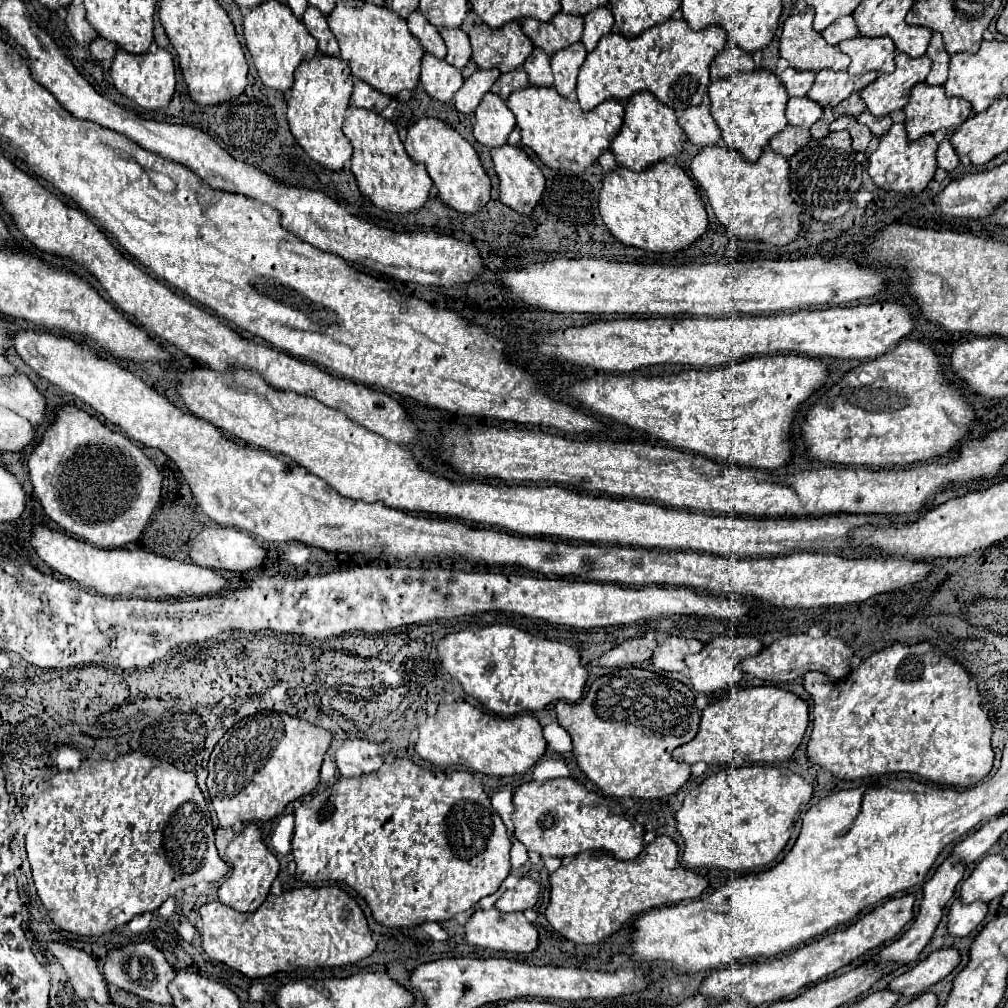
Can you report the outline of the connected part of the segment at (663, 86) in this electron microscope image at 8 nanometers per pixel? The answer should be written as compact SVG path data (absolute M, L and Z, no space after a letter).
M670 19L662 25L654 25L634 39L610 33L588 53L578 75L576 99L582 111L592 111L608 99L628 101L634 93L648 91L680 115L686 107L702 103L702 95L710 85L710 63L714 55L722 51L726 39L724 27L712 25L704 31L692 31L684 19Z

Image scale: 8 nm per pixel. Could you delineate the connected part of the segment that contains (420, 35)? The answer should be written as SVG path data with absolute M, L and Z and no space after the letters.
M414 11L408 17L408 27L410 27L410 33L422 43L426 53L434 55L436 59L446 57L446 45L444 45L440 33L434 29L434 25L426 23L426 19L420 15L420 11Z

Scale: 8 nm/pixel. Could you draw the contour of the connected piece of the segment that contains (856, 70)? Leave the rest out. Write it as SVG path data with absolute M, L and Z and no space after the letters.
M854 37L838 45L842 53L846 53L852 63L848 65L850 75L864 75L868 71L892 73L894 71L894 55L896 47L888 37Z

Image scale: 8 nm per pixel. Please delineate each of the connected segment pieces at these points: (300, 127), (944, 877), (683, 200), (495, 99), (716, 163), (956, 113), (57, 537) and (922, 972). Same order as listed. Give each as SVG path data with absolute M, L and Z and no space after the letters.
M316 55L310 61L304 61L296 69L294 85L290 89L290 101L286 109L288 127L294 135L294 141L310 155L310 159L330 171L340 171L352 159L352 145L342 133L342 123L346 109L350 105L352 91L352 73L350 67L338 57Z
M950 855L934 873L934 877L924 885L924 897L922 897L922 903L920 903L920 911L918 911L918 917L916 921L910 925L910 929L898 939L894 941L892 945L888 945L886 949L882 949L882 953L878 953L878 957L874 957L874 961L884 961L884 963L910 963L910 961L916 961L920 951L928 945L928 941L932 939L940 919L942 919L942 911L944 911L944 905L952 899L954 891L956 891L956 885L962 881L964 877L964 869L966 869L966 863L954 859L954 855Z
M666 161L640 173L622 167L606 173L600 191L600 215L618 241L650 253L684 251L700 239L708 227L704 201L696 185L678 165L668 165Z
M486 93L474 113L474 139L488 149L496 149L506 143L514 127L516 119L506 107L506 101L496 93Z
M718 145L700 151L692 159L690 171L730 239L782 247L800 237L802 209L790 195L790 165L786 157L766 149L762 159L748 163L726 145Z
M918 83L910 93L904 113L908 139L916 141L924 135L962 125L972 115L972 109L970 103L958 97L946 97L944 87Z
M34 525L30 535L30 545L36 555L60 575L94 589L106 597L142 597L142 599L188 599L192 595L220 593L224 579L206 567L194 563L184 563L176 559L166 559L162 555L144 549L98 549L90 543L78 541L60 531L48 529L44 525Z
M954 947L938 949L930 953L924 961L908 969L906 973L892 979L888 989L898 991L902 995L920 995L928 991L932 985L942 981L948 973L952 973L960 963L960 951Z

